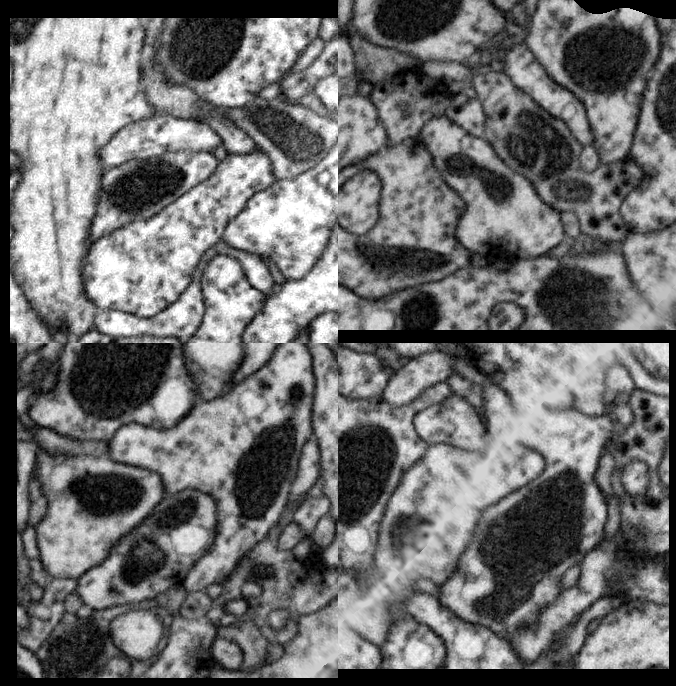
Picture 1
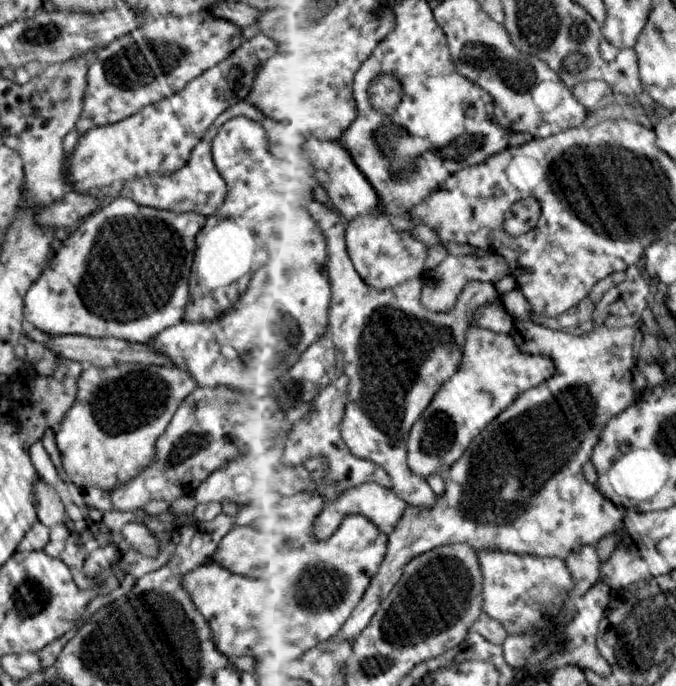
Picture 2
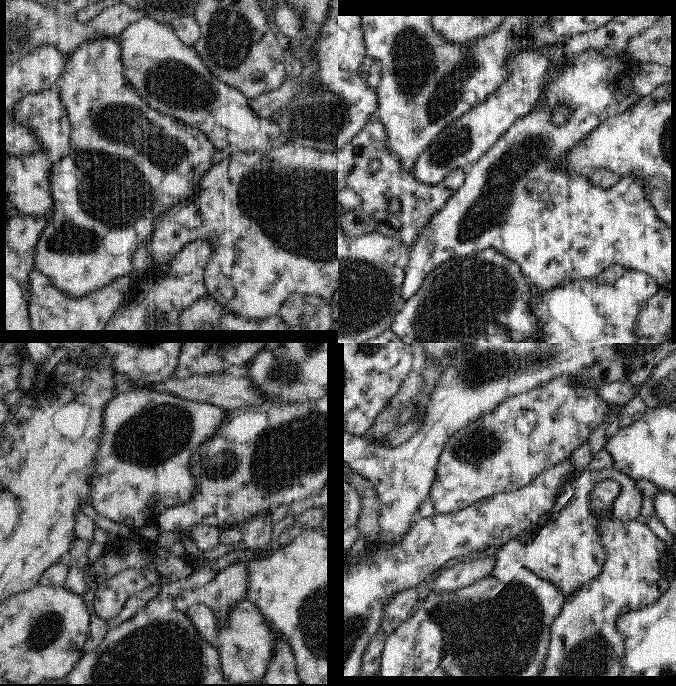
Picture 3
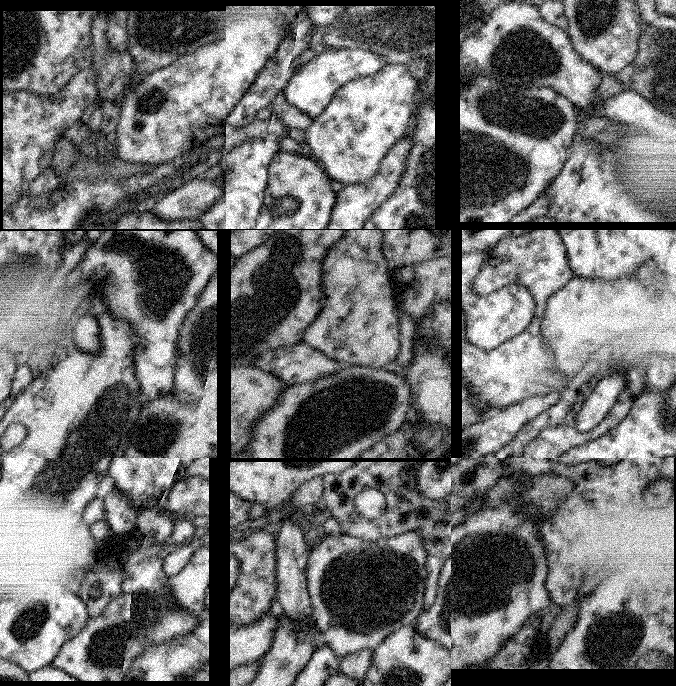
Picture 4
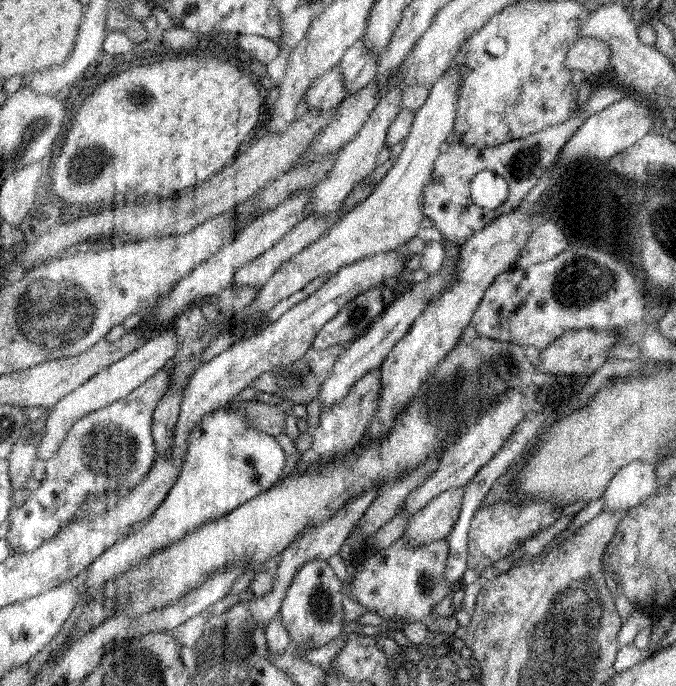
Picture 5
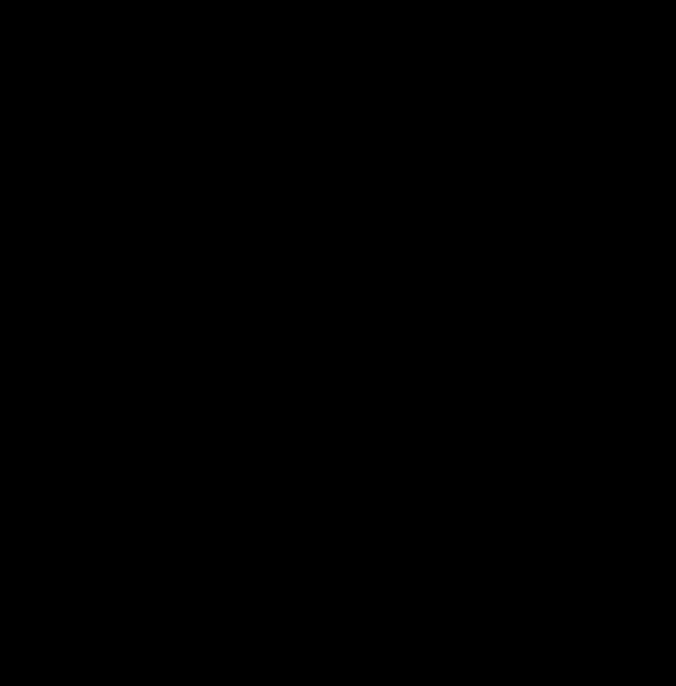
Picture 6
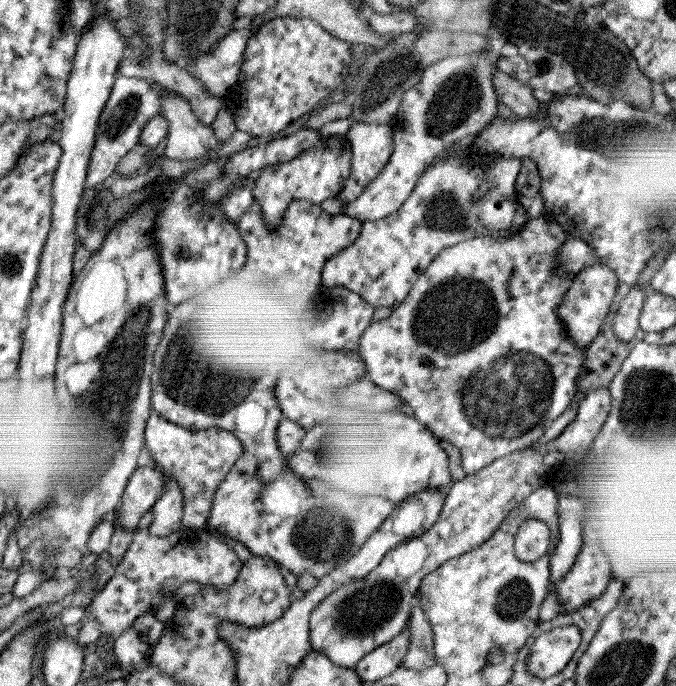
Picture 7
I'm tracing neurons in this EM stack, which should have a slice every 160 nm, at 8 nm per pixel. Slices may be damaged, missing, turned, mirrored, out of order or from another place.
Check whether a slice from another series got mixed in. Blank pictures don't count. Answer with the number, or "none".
5

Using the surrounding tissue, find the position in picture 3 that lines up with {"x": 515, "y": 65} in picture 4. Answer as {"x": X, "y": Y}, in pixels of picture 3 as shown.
{"x": 152, "y": 93}

